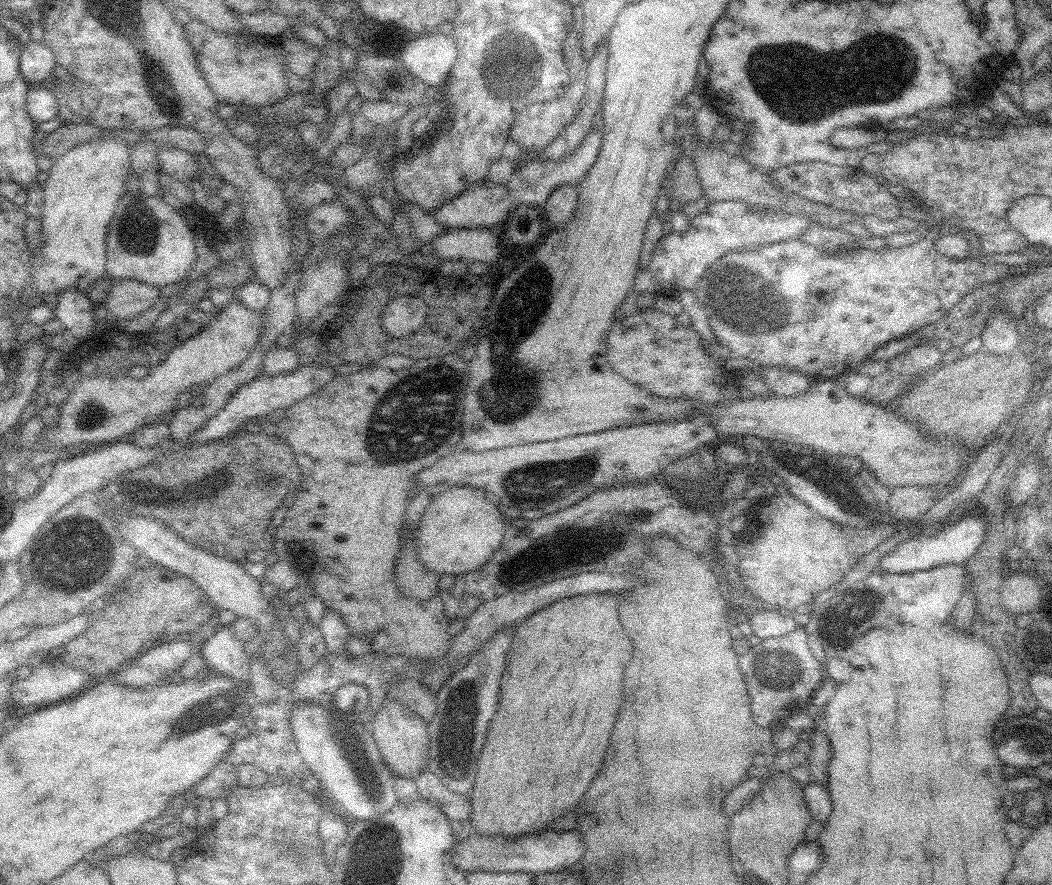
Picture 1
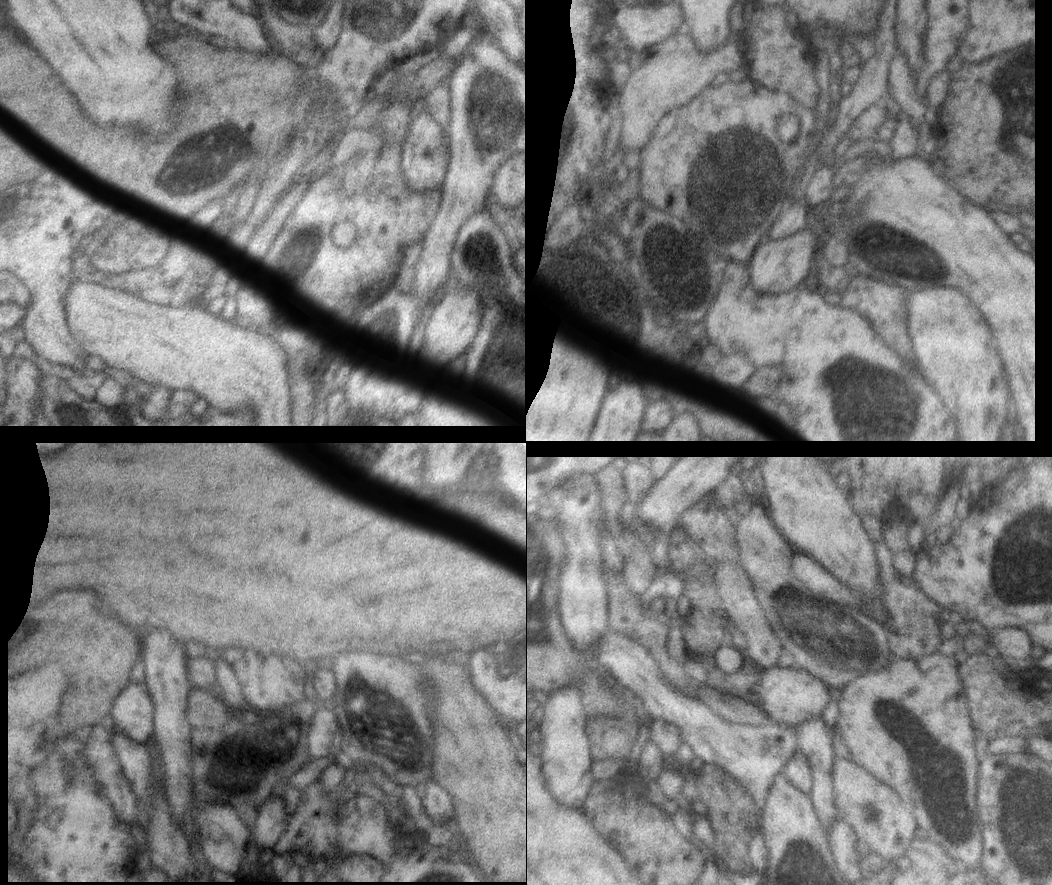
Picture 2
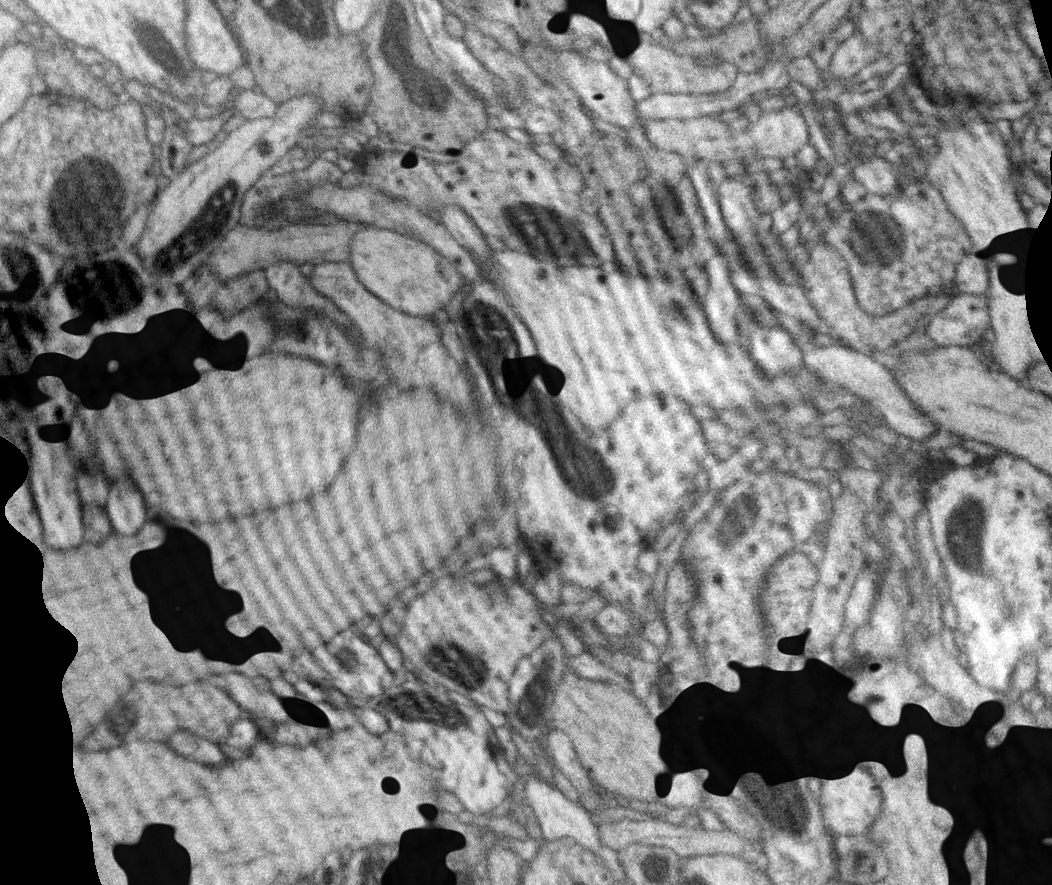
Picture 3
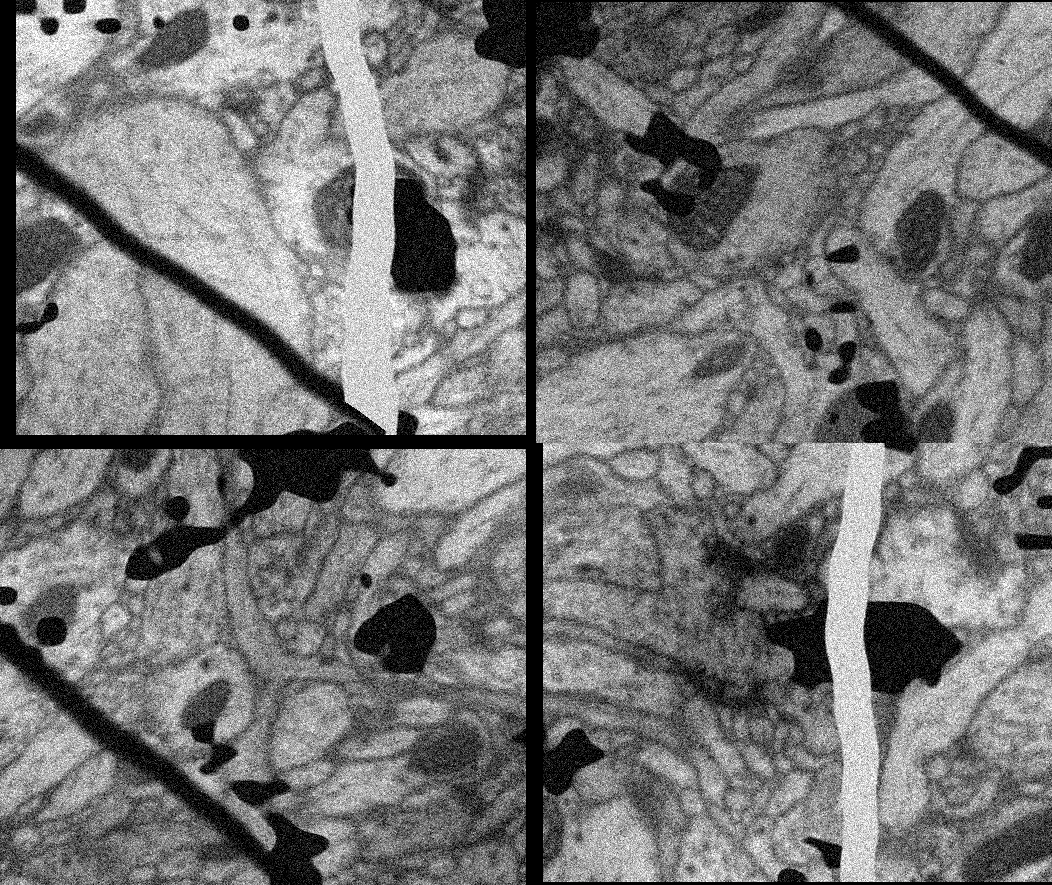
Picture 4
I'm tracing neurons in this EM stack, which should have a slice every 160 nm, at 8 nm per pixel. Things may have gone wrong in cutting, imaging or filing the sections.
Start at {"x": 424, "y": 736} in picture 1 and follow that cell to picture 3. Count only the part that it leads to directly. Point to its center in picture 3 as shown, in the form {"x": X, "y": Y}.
{"x": 247, "y": 249}

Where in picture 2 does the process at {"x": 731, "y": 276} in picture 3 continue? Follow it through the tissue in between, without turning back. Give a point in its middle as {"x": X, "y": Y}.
{"x": 201, "y": 4}

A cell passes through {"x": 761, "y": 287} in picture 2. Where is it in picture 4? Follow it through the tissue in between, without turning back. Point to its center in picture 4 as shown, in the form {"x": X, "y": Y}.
{"x": 923, "y": 350}

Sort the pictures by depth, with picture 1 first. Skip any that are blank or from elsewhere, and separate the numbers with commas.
1, 3, 4, 2

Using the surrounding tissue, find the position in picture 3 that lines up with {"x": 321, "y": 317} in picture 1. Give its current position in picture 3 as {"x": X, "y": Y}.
{"x": 627, "y": 141}

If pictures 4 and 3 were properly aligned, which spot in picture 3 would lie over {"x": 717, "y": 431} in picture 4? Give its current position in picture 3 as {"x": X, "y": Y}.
{"x": 61, "y": 34}

